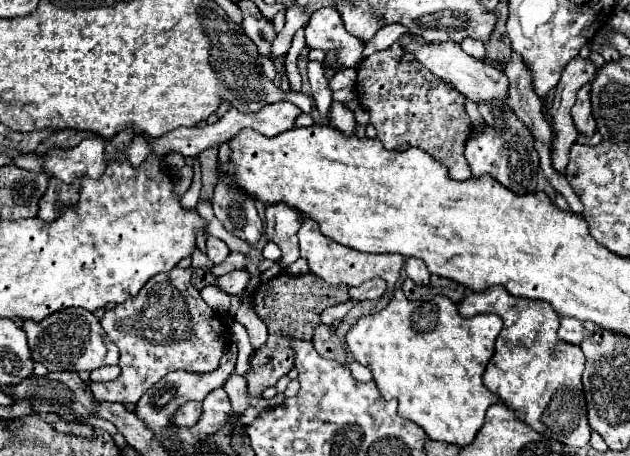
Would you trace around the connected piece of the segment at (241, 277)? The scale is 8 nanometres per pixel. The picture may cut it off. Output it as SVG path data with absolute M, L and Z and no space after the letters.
M238 269L234 273L226 273L222 277L216 277L214 285L228 295L240 295L244 291L244 287L248 285L248 277L250 277L250 273L246 269Z

